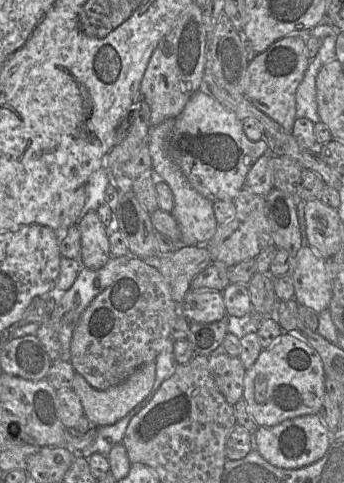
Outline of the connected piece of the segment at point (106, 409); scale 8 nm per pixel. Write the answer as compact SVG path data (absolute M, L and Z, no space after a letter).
M151 361L139 367L122 383L107 390L93 388L85 378L75 372L72 389L80 399L84 409L84 415L90 420L93 426L102 427L111 425L128 414L139 404L151 391L156 377L156 363Z

